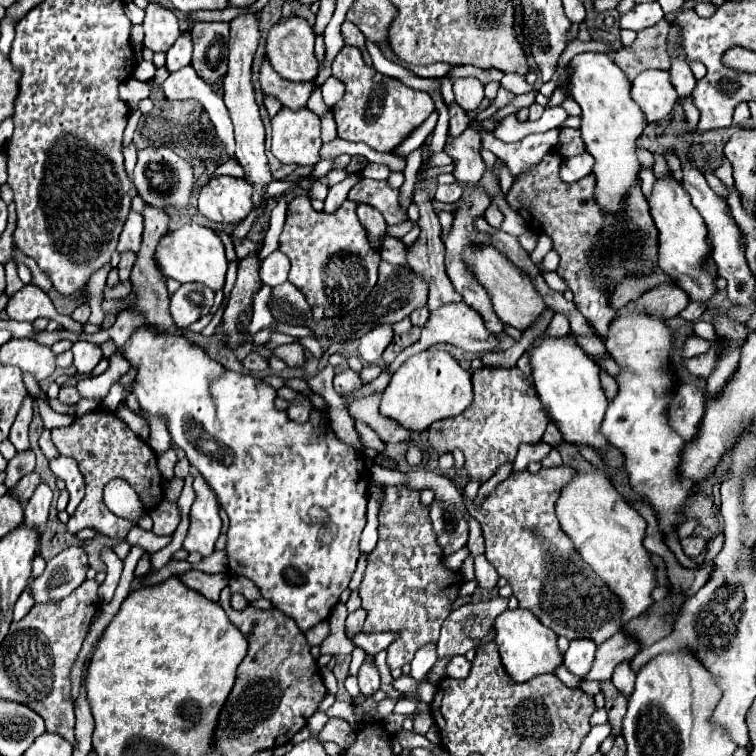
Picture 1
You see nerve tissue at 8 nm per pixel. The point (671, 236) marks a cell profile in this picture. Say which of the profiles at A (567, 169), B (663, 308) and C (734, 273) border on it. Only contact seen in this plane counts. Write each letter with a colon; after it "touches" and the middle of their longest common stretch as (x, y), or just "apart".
A: apart
B: touches (683, 290)
C: touches (701, 218)

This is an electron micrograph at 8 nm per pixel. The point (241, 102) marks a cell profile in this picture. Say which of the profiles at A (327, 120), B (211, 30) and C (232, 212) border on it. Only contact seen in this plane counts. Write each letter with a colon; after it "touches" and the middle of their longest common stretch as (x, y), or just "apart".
A: apart
B: touches (227, 51)
C: touches (253, 191)

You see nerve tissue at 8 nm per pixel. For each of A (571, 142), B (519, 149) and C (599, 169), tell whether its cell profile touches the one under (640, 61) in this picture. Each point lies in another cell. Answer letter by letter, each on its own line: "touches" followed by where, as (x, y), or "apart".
A: apart
B: apart
C: touches (620, 68)

